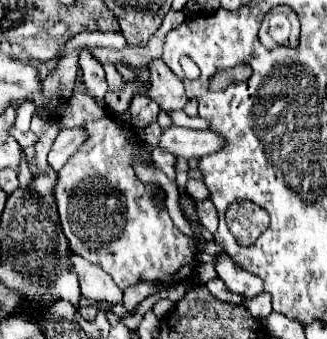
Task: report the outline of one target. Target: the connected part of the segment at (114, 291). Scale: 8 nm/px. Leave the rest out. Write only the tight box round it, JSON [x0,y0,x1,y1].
[69,254,123,304]

